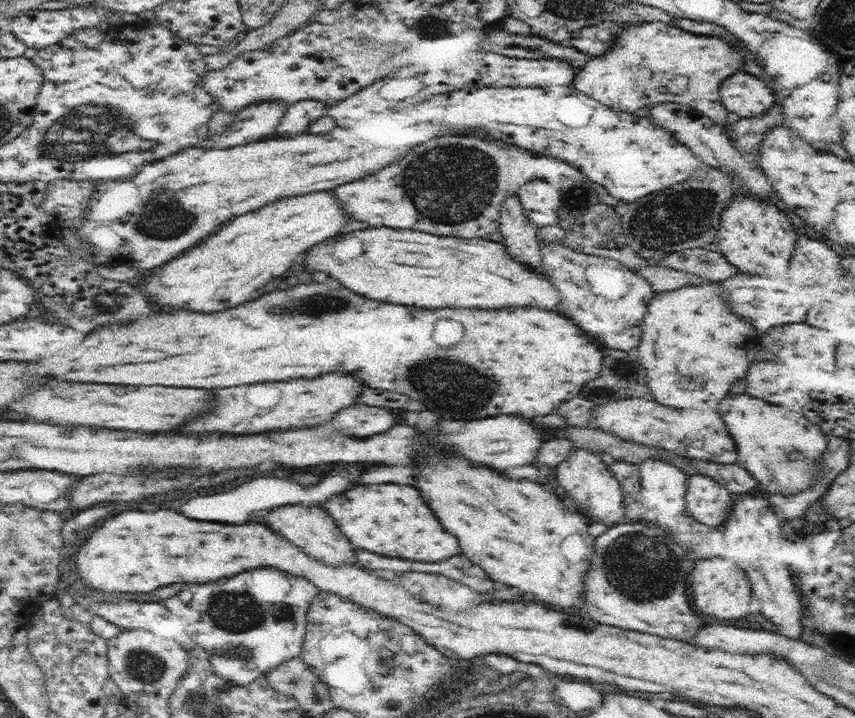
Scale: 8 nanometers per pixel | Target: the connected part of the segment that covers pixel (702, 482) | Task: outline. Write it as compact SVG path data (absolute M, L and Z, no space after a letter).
M689 471L685 482L685 513L694 520L708 525L717 533L731 515L735 499L735 495L714 477L698 471Z

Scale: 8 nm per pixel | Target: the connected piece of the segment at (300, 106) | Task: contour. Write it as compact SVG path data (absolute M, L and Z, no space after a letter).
M304 98L292 103L287 110L286 117L278 124L280 134L298 134L292 128L302 128L308 122L318 122L327 114L327 104L322 100Z

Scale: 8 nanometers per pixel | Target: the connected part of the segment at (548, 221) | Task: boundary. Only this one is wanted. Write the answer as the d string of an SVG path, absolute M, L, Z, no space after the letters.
M532 180L520 187L515 195L534 229L554 232L559 222L558 190L550 188L543 180Z

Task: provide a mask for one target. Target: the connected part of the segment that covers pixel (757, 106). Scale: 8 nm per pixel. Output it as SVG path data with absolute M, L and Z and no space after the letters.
M746 70L722 81L719 99L731 117L752 118L776 103L769 82Z

